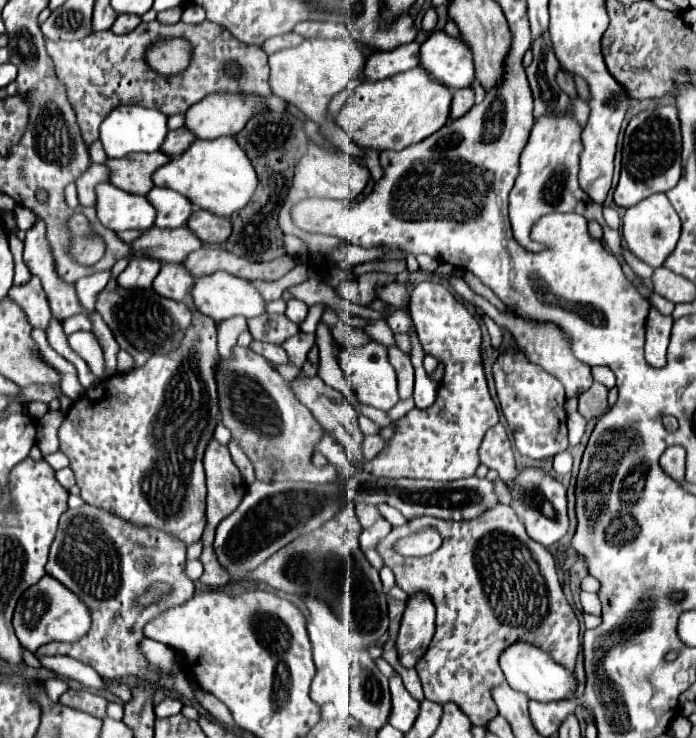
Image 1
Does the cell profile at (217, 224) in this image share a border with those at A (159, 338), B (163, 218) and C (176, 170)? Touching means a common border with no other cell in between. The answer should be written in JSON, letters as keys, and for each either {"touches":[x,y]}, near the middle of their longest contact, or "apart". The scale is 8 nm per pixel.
{"A":"apart","B":{"touches":[189,216]},"C":{"touches":[213,212]}}

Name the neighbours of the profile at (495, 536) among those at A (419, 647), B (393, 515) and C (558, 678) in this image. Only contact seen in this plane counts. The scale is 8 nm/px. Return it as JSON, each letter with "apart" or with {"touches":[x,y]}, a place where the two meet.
{"A":{"touches":[434,620]},"B":{"touches":[399,525]},"C":{"touches":[533,645]}}

